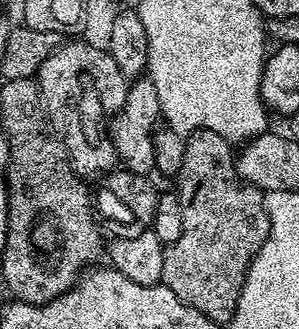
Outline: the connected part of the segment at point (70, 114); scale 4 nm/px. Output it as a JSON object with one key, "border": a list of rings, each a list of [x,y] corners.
{"border":[[[74,40],[65,41],[48,56],[36,73],[40,98],[76,173],[85,179],[95,174],[107,176],[118,166],[115,146],[110,140],[110,123],[127,100],[129,83],[118,72],[118,64],[114,64],[107,49],[70,41]]]}

